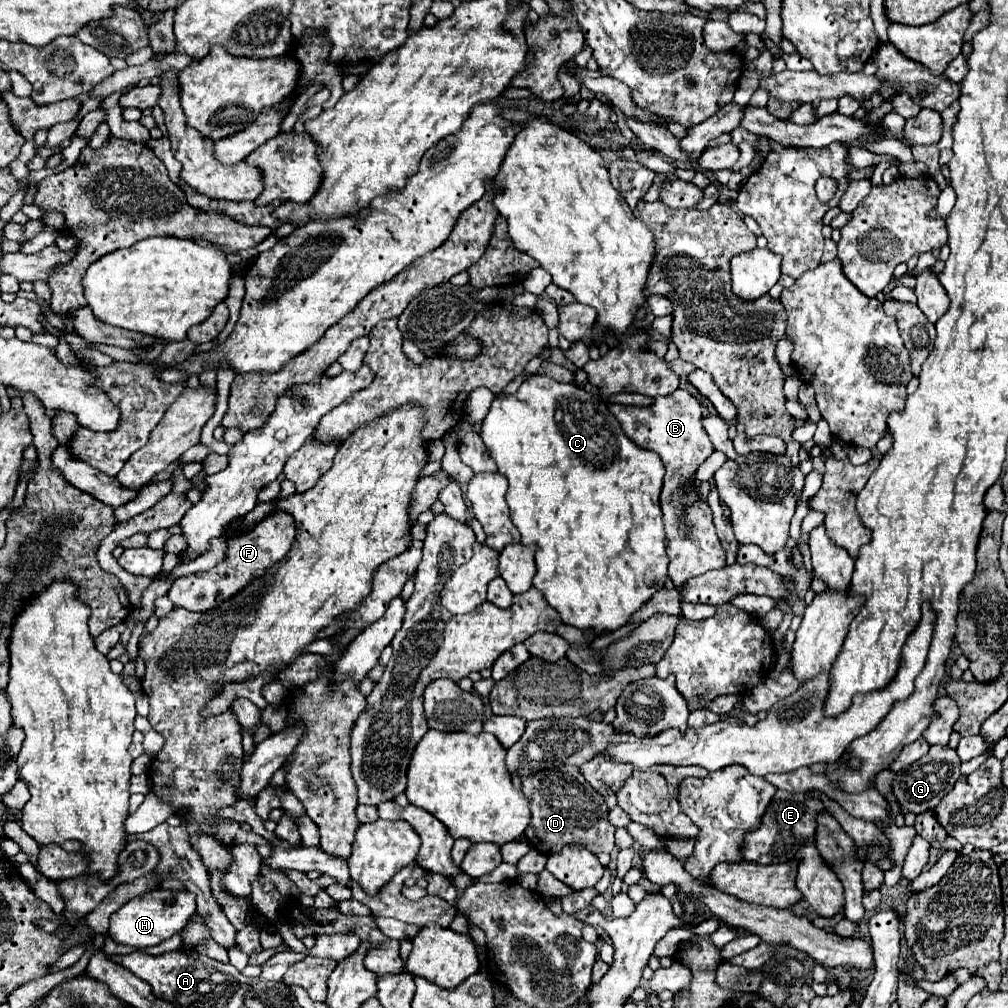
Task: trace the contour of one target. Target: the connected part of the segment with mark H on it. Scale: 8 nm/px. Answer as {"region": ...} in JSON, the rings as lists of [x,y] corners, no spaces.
{"region":[[[158,888],[158,890],[144,894],[142,898],[134,898],[130,902],[126,902],[118,912],[114,912],[110,918],[108,934],[114,942],[126,944],[126,946],[136,946],[136,948],[156,946],[156,944],[168,940],[170,936],[174,936],[176,932],[180,932],[192,918],[194,910],[196,910],[194,894],[186,892],[184,888],[174,890],[174,892]]]}

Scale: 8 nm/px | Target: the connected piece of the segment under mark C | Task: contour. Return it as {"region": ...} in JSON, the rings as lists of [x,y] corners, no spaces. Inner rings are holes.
{"region":[[[534,374],[522,386],[518,388],[516,394],[510,396],[496,396],[492,402],[492,408],[488,416],[482,422],[482,432],[480,432],[492,460],[498,466],[498,472],[508,478],[508,492],[506,492],[506,502],[510,508],[510,520],[522,534],[522,544],[536,544],[536,576],[532,580],[532,586],[546,598],[546,602],[558,610],[560,620],[564,624],[576,626],[580,630],[590,630],[592,636],[600,636],[602,632],[614,632],[620,626],[624,626],[634,612],[638,612],[666,582],[668,578],[668,554],[666,554],[666,544],[664,544],[664,524],[662,524],[662,512],[658,504],[658,496],[662,490],[662,478],[664,478],[664,464],[658,458],[658,454],[648,452],[644,448],[638,448],[634,442],[630,442],[622,430],[618,420],[610,414],[608,406],[594,398],[592,394],[580,390],[574,384],[562,384],[556,382],[548,376]]]}

